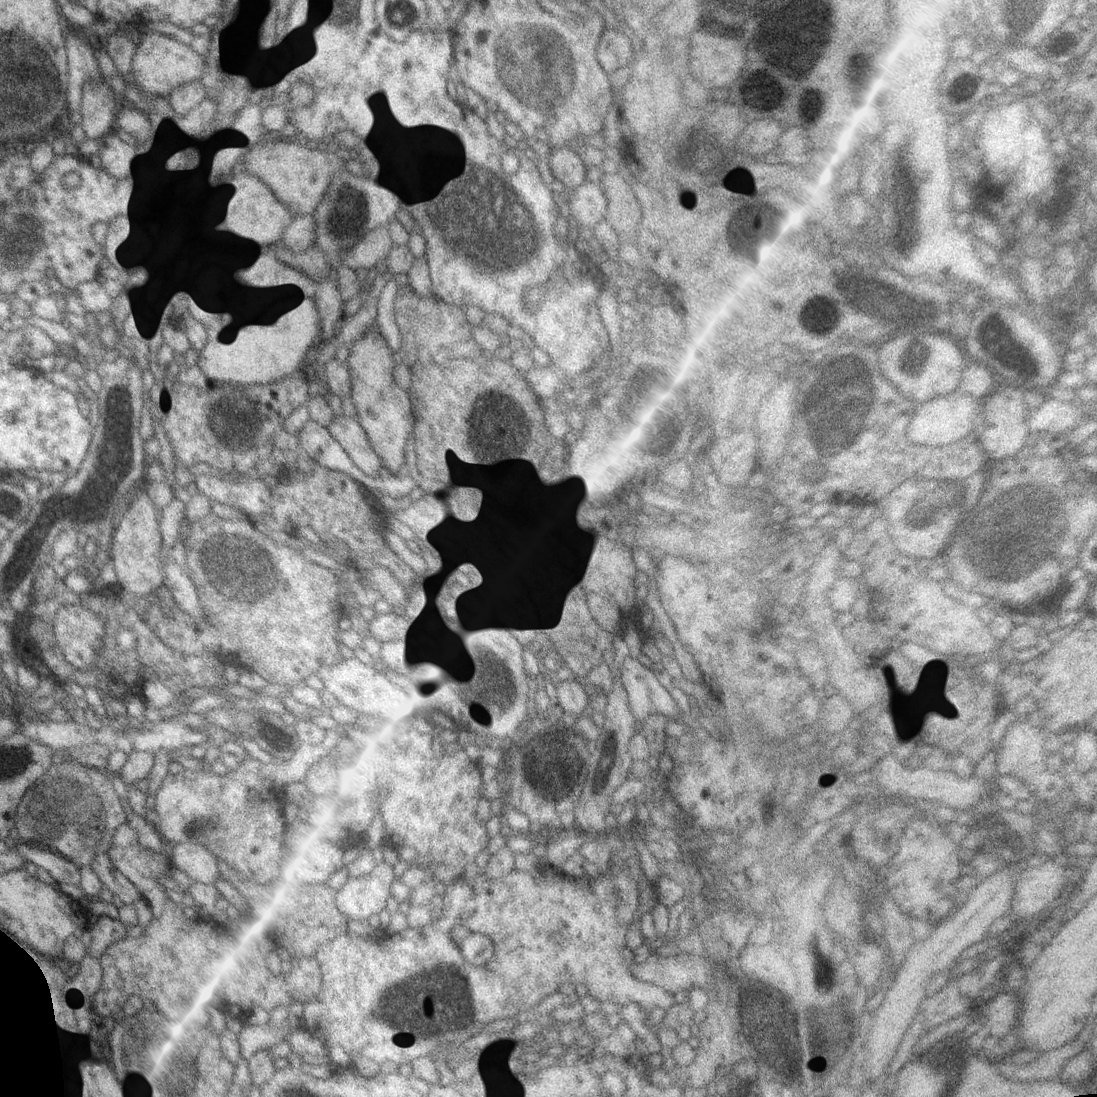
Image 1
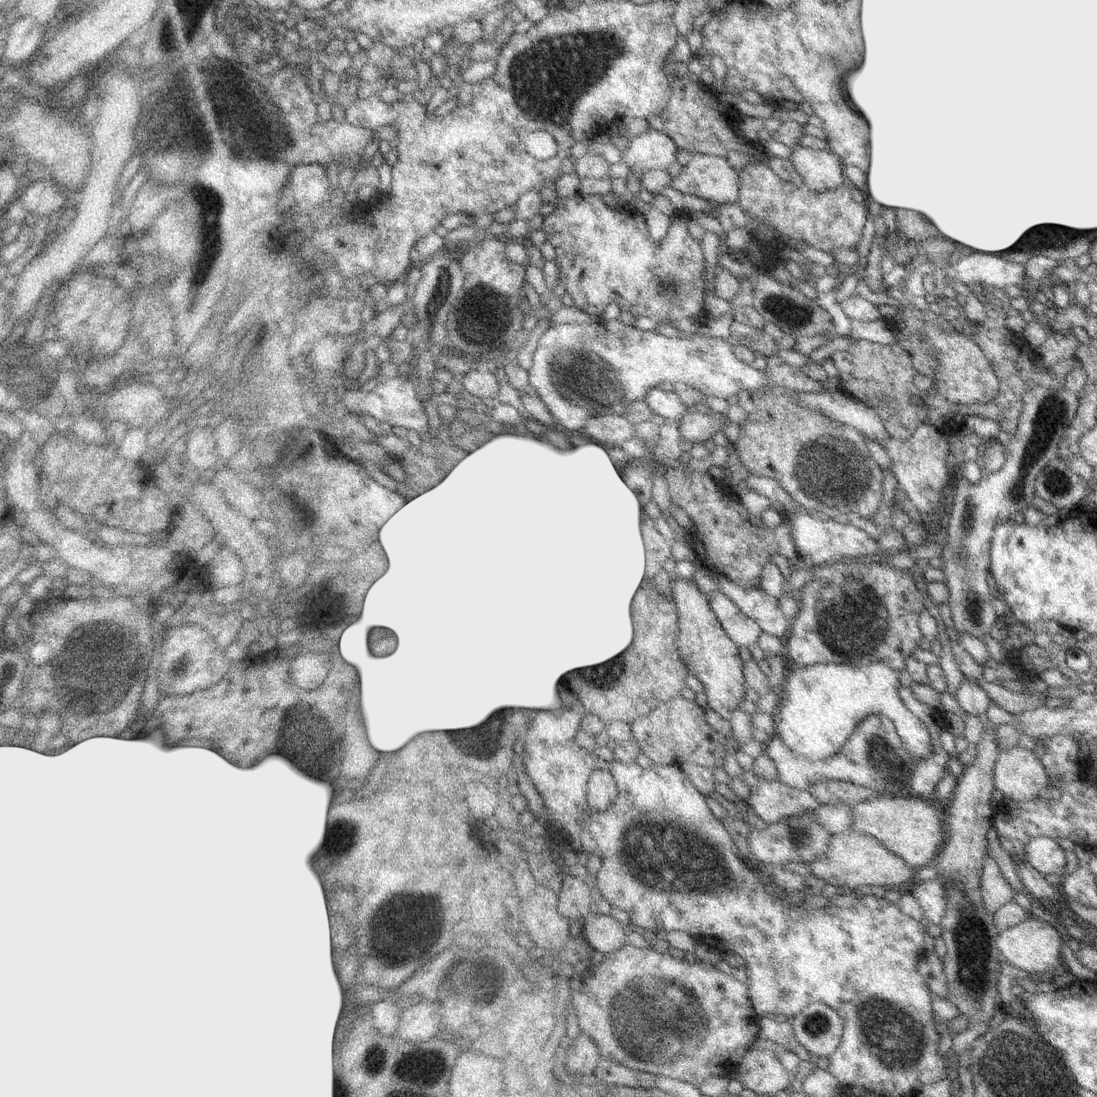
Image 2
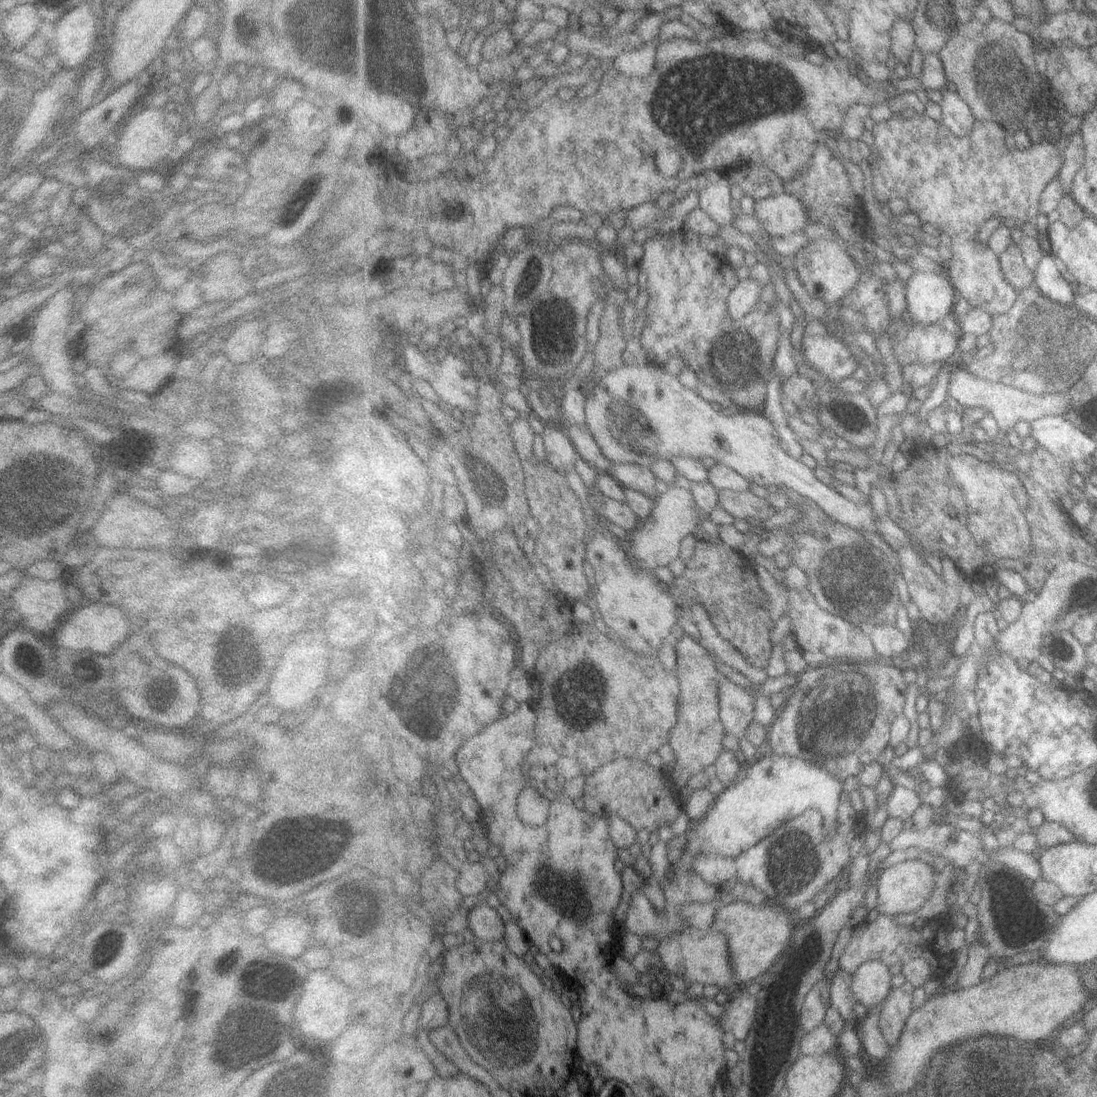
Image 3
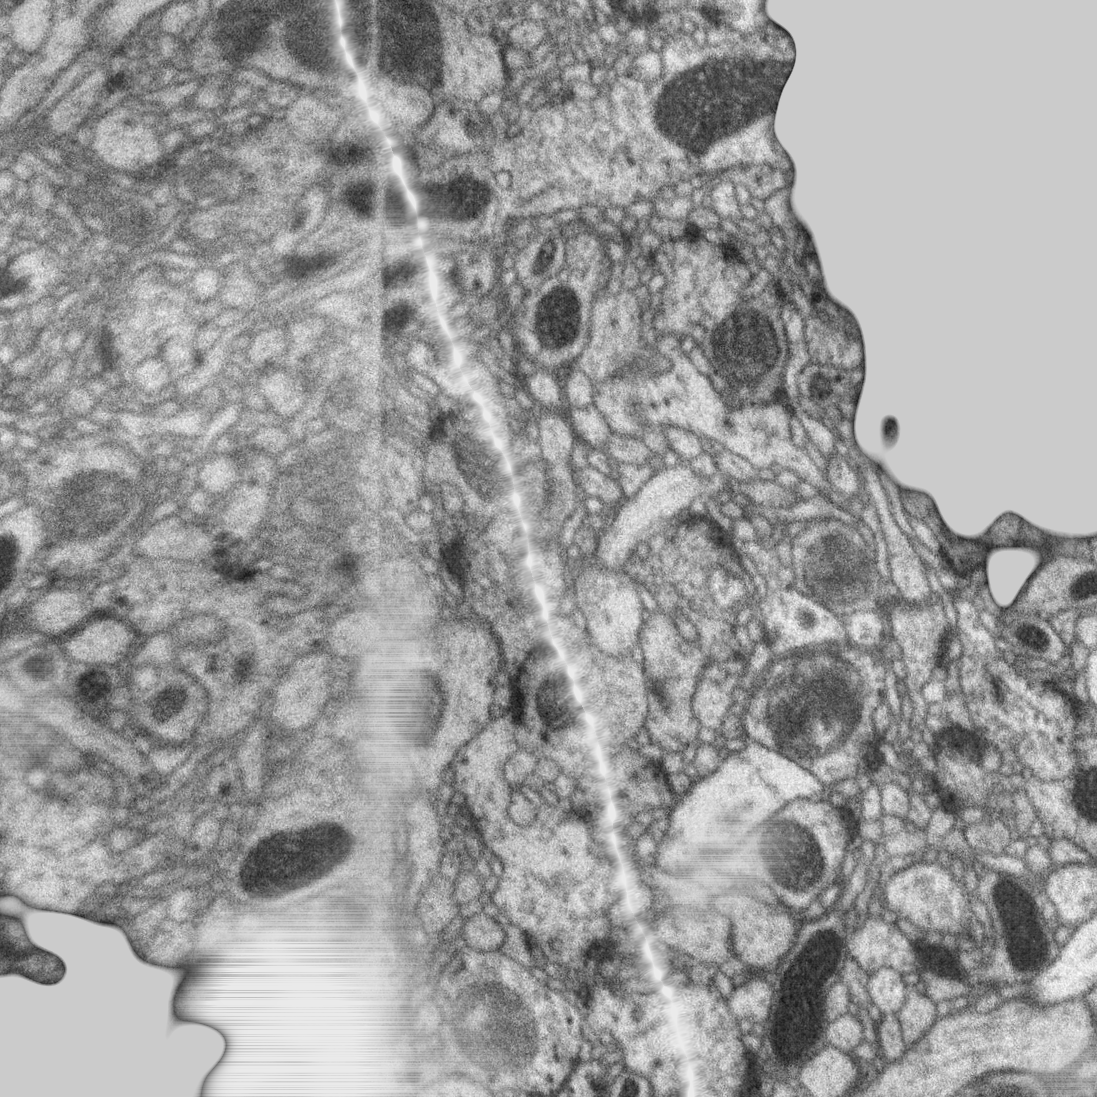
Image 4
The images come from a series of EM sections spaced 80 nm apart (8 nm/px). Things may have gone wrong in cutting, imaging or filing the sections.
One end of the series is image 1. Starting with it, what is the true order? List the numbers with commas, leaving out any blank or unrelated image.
1, 2, 3, 4

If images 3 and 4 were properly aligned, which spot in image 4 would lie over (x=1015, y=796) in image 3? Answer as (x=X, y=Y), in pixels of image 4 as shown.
(x=1013, y=804)

